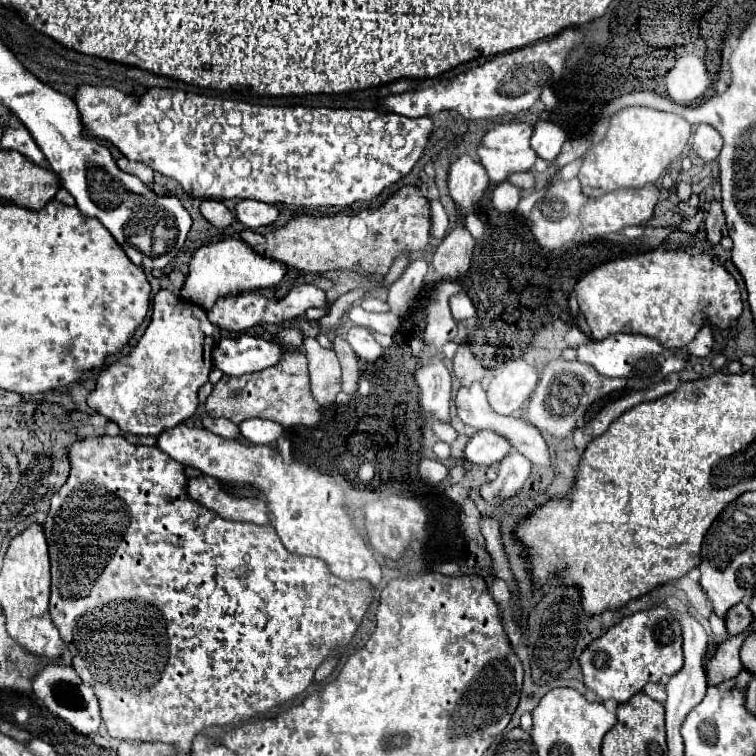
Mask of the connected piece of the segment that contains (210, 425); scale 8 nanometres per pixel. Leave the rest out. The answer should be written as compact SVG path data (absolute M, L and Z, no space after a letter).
M204 417L204 427L216 435L222 435L226 439L240 439L240 429L236 423L232 423L230 419L212 419L212 417Z

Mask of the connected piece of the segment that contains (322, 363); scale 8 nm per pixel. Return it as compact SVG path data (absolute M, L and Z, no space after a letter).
M308 337L304 341L304 349L306 349L306 357L308 357L312 395L322 407L330 407L330 405L334 405L336 395L342 389L338 357L336 357L334 349L322 347L314 337Z

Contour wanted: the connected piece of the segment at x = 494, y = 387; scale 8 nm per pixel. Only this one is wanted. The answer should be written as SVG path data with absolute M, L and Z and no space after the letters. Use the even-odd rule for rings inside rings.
M524 357L506 361L488 385L488 401L500 415L522 409L538 383L538 371Z

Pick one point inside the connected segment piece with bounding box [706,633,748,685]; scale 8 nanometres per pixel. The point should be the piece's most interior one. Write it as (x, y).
(725, 664)

